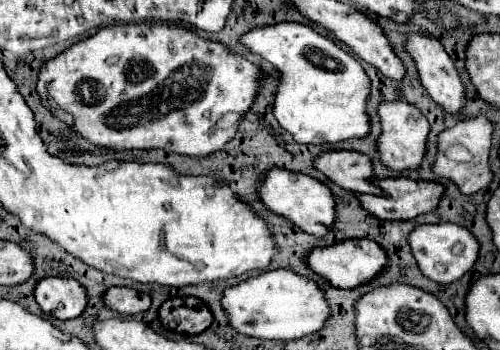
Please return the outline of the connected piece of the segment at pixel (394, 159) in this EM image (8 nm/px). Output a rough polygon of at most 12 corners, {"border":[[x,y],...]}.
{"border":[[407,101],[381,103],[379,153],[393,171],[417,169],[431,131]]}

